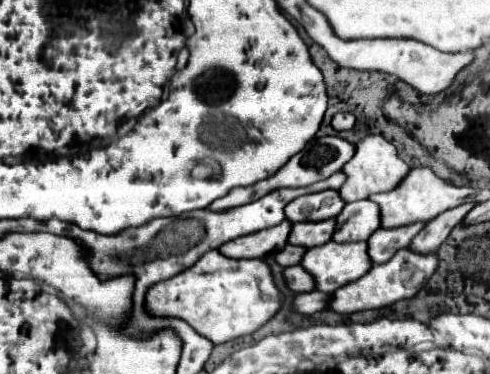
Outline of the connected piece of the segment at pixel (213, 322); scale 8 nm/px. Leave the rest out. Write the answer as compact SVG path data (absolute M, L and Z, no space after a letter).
M219 250L203 254L191 268L151 286L147 292L147 310L151 314L183 318L197 334L207 336L213 344L253 334L267 324L281 306L283 294L275 286L265 260L235 260L223 256Z

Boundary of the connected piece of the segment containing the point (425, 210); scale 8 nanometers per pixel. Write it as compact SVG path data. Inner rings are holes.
M417 166L411 168L409 174L389 192L381 192L381 194L371 194L369 200L377 202L381 208L381 226L383 228L397 228L397 226L405 226L411 222L429 222L433 220L437 214L455 208L463 202L469 202L473 198L473 188L471 186L455 186L449 180L439 178L431 168L427 166Z

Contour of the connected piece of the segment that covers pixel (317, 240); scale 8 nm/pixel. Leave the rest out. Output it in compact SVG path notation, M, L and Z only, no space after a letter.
M335 220L299 222L299 224L293 224L289 242L303 248L313 248L329 242L333 238L333 232L335 232Z

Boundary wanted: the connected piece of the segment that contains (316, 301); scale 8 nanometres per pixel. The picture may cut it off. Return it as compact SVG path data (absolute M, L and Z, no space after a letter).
M313 290L313 292L305 292L305 294L297 294L295 296L295 310L301 314L315 314L321 312L329 306L331 294Z

